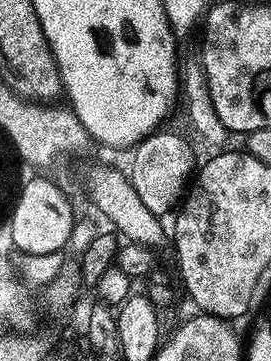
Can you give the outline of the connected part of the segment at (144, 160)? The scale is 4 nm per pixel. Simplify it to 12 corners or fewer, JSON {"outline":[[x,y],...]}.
{"outline":[[162,129],[131,152],[126,174],[159,217],[195,170],[189,138]]}

